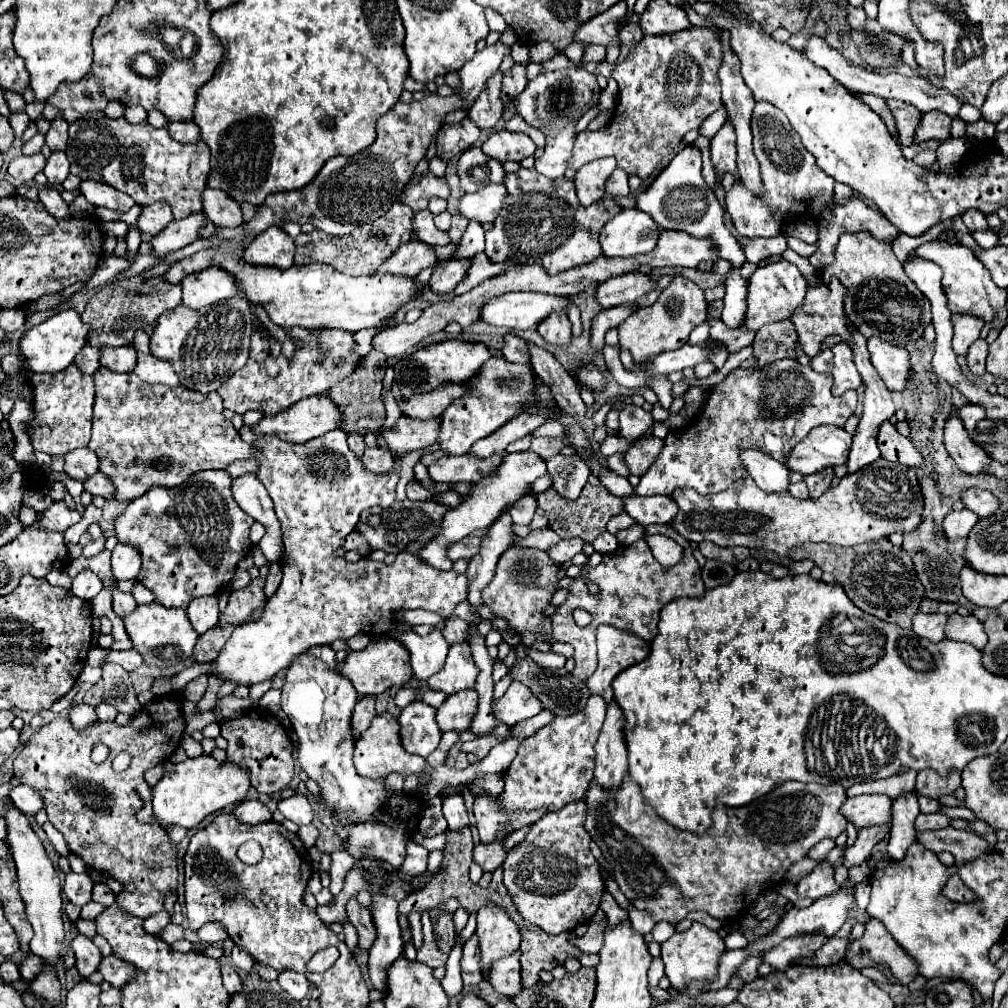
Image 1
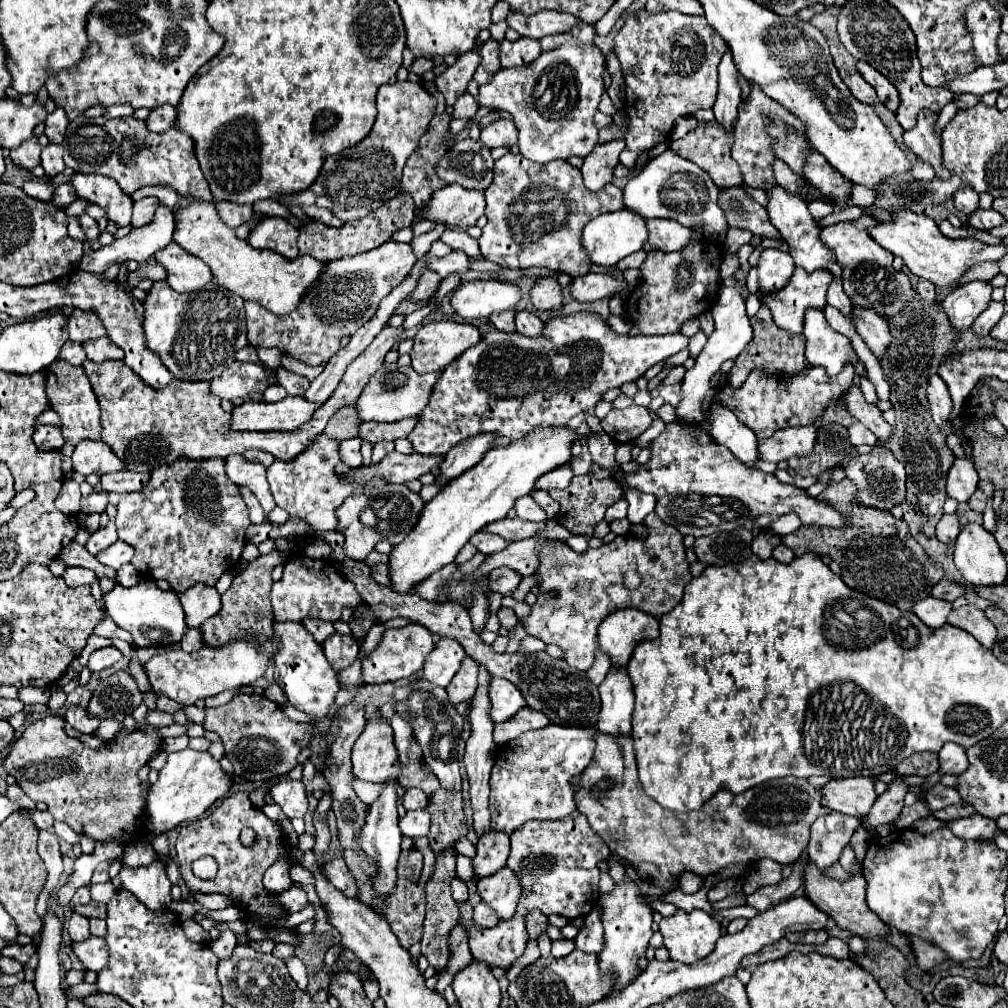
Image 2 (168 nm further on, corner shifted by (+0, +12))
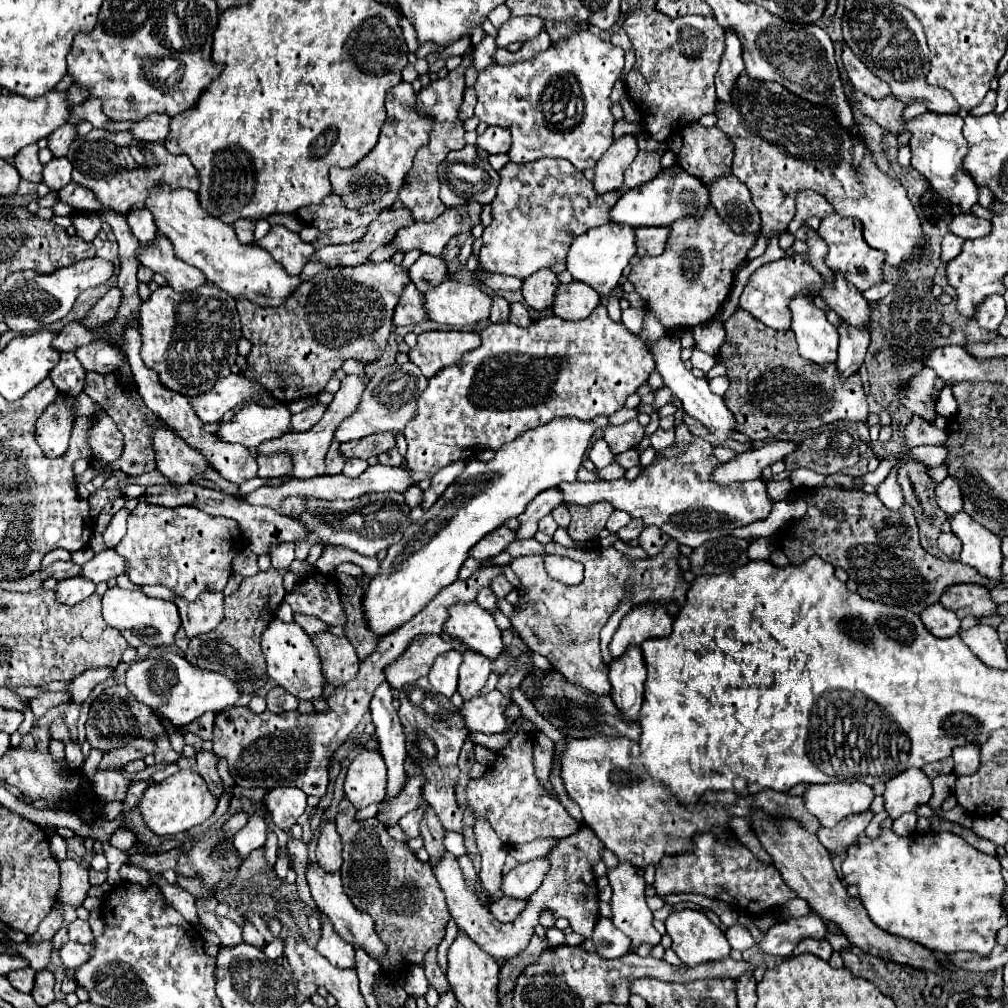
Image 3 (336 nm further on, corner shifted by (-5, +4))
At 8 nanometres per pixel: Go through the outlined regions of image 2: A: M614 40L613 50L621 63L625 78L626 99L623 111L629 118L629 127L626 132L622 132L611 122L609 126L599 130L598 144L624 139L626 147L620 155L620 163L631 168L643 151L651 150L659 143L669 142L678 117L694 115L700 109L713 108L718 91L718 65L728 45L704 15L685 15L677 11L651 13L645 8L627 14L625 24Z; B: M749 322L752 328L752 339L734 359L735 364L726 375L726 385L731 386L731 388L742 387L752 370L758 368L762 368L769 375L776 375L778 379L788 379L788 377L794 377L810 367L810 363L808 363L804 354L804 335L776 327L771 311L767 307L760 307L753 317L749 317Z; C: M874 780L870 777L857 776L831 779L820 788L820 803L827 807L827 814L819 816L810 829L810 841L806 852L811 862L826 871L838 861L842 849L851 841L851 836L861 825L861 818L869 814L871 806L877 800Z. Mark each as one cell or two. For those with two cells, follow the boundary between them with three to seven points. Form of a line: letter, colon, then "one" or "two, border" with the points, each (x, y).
A: one
B: one
C: two, border (828, 811), (835, 810), (844, 814), (850, 814), (859, 820)

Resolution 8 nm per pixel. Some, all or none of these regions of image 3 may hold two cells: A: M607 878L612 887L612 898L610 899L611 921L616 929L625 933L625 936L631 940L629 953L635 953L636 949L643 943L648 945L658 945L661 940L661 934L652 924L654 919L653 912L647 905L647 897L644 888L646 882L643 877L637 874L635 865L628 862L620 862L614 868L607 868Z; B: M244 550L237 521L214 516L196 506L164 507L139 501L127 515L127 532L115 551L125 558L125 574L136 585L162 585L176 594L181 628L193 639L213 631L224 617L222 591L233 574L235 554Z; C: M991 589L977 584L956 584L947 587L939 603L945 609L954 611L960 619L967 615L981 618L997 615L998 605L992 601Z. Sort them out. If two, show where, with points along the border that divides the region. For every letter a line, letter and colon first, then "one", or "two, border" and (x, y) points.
A: one
B: two, border (221, 592), (204, 590), (193, 600), (189, 600), (181, 595), (176, 596)
C: one

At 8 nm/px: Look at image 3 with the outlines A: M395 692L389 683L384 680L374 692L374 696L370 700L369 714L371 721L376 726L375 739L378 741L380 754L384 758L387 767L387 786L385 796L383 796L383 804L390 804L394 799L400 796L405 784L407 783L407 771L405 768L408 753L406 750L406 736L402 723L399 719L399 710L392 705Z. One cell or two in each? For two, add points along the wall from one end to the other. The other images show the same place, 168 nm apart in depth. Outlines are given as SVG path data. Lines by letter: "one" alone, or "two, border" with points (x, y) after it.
A: one

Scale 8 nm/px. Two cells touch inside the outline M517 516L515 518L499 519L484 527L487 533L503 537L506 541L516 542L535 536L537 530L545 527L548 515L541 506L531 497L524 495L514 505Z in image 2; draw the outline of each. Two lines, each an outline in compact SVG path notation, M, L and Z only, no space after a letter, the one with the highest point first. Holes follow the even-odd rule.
M524 495L514 505L517 517L533 523L542 523L548 521L548 515L541 506L531 497Z
M517 516L515 518L499 519L498 522L491 523L484 527L487 533L492 533L503 537L506 541L516 542L521 539L528 539L535 536L537 530L545 527L546 522L533 523L525 521Z

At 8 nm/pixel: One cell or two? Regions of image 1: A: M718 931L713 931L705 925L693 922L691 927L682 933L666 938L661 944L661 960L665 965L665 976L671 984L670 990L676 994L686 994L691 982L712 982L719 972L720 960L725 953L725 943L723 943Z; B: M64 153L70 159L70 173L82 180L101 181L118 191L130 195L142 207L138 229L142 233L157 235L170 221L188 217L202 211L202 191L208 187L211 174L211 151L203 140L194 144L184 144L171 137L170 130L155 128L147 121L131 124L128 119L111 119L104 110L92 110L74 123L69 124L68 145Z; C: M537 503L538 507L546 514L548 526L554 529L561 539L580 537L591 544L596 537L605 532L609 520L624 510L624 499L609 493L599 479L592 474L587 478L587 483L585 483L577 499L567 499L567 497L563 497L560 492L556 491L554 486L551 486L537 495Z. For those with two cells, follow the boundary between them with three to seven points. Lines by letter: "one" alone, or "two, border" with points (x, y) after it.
A: one
B: two, border (142, 207), (155, 201), (163, 200), (169, 205), (174, 217)
C: one

